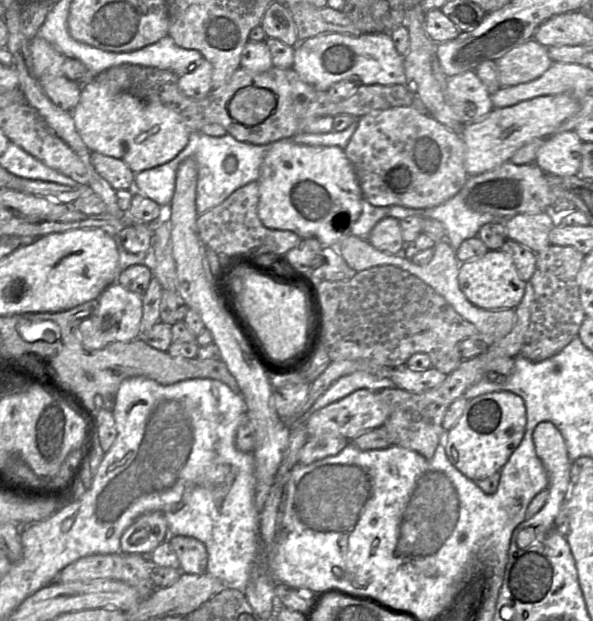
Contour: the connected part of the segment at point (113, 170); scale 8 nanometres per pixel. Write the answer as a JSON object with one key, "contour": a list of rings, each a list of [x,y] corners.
{"contour":[[[92,152],[90,161],[96,172],[115,190],[131,190],[132,195],[138,193],[134,189],[134,176],[129,167],[122,161],[100,153]]]}

